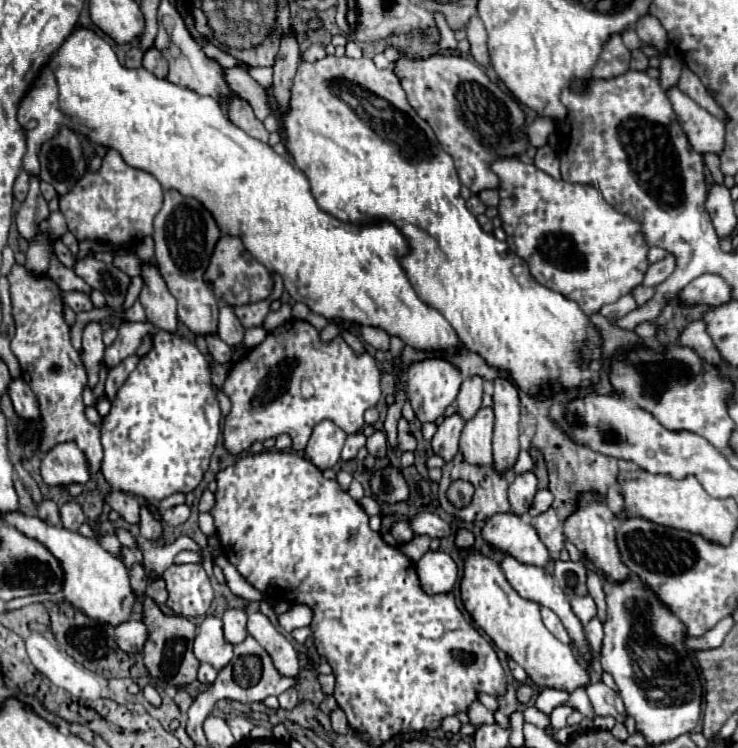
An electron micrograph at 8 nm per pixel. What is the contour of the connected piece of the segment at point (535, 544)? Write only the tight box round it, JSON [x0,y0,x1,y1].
[482,512,550,566]

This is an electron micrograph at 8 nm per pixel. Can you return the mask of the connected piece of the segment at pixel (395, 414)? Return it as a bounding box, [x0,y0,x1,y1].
[384,386,404,446]

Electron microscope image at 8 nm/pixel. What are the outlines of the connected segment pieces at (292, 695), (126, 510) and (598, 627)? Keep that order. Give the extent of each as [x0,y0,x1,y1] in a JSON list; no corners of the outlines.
[[278,688,298,710],[106,490,140,524],[585,617,603,653]]

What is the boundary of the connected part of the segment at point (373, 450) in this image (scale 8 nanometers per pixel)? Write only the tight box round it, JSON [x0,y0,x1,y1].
[366,432,386,458]

